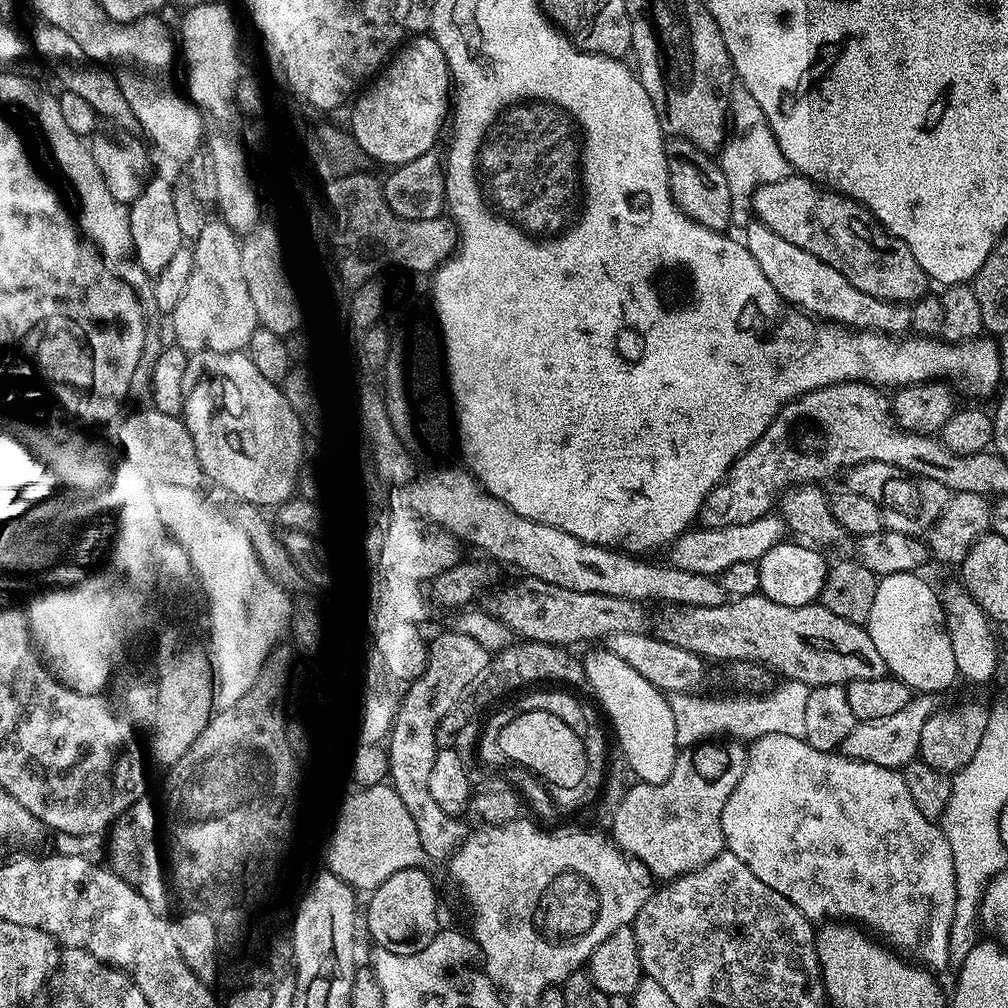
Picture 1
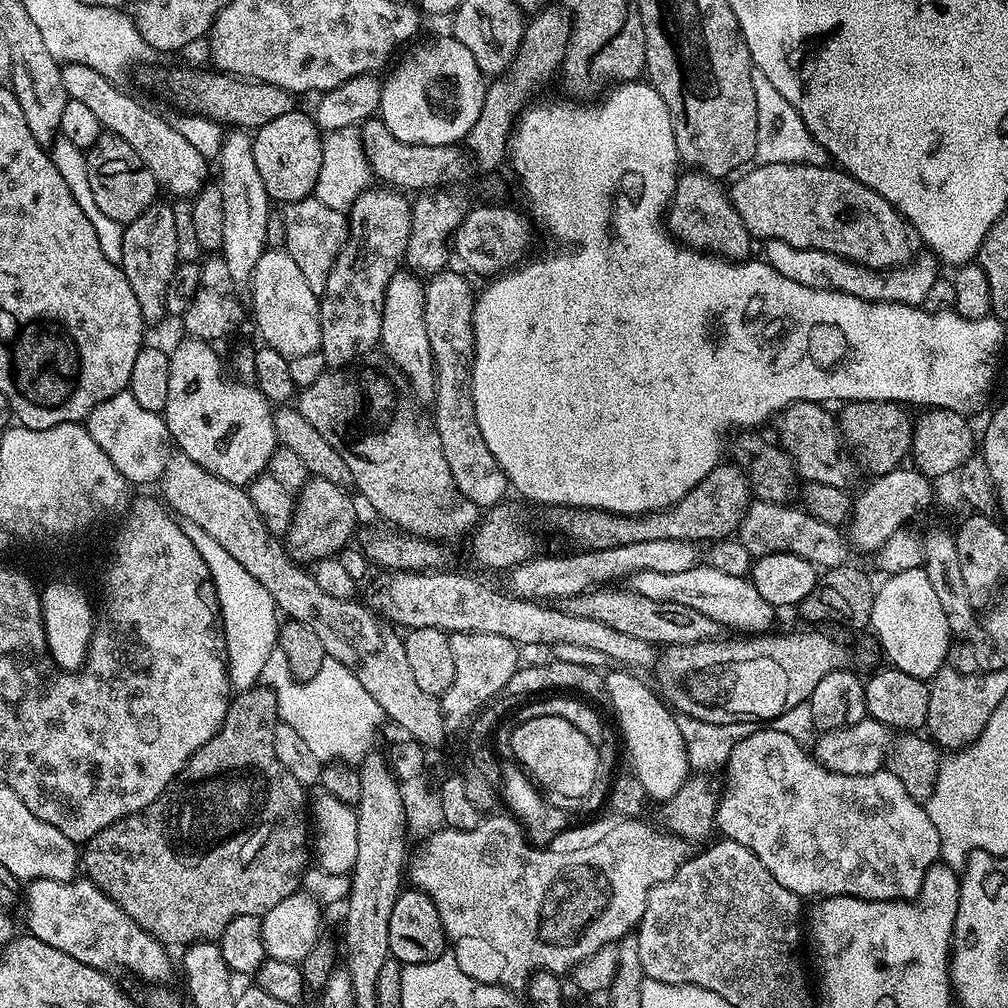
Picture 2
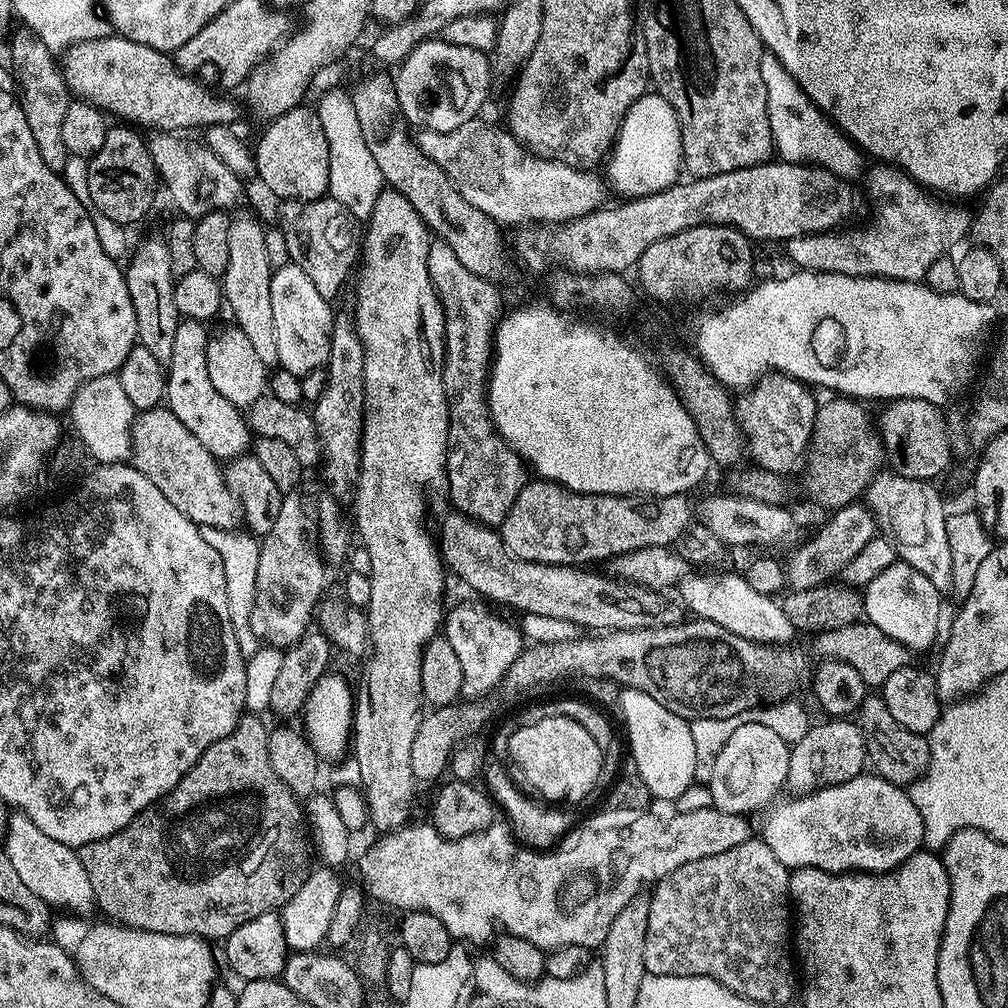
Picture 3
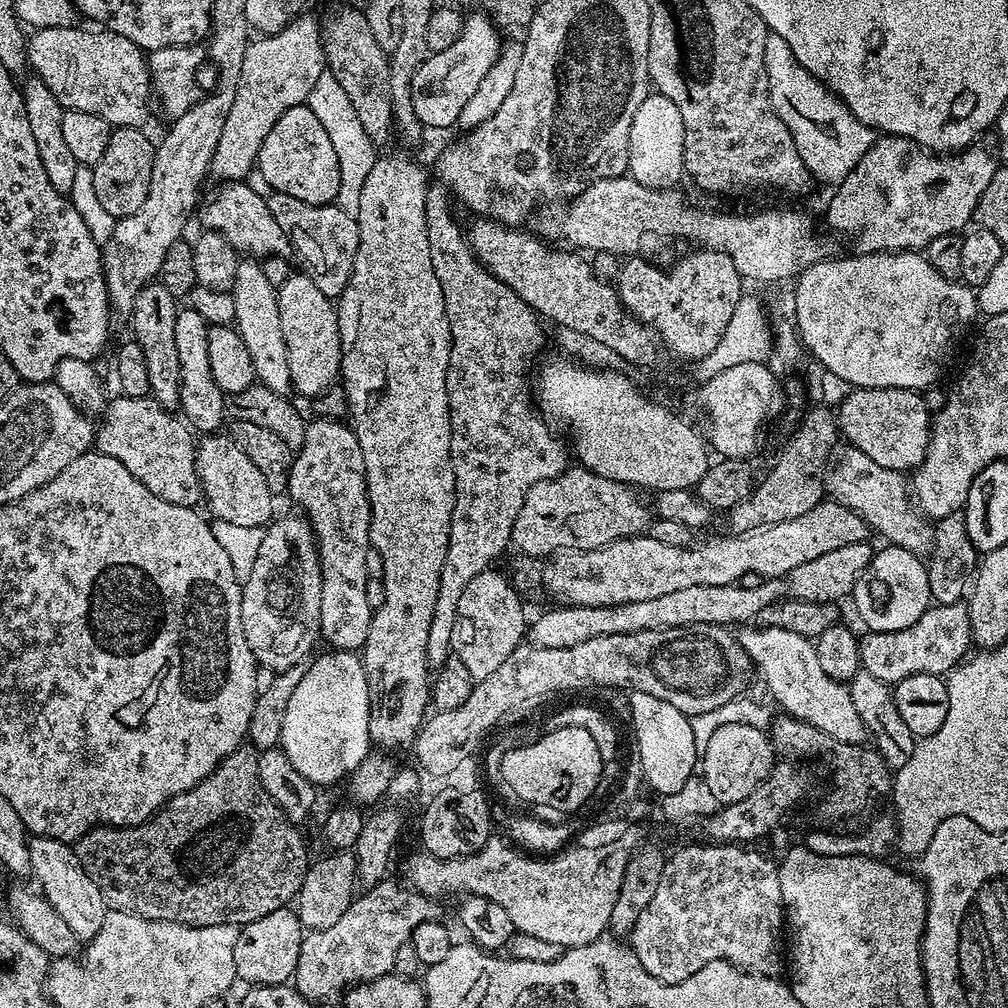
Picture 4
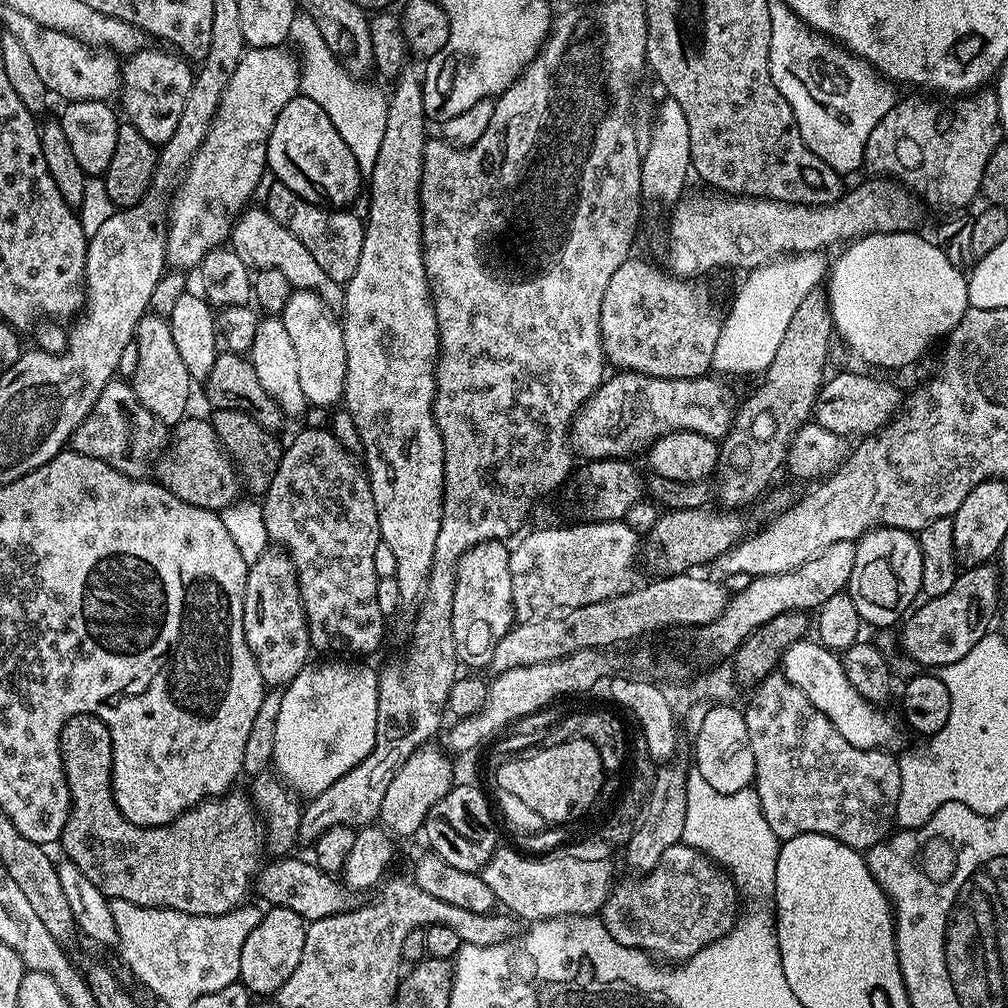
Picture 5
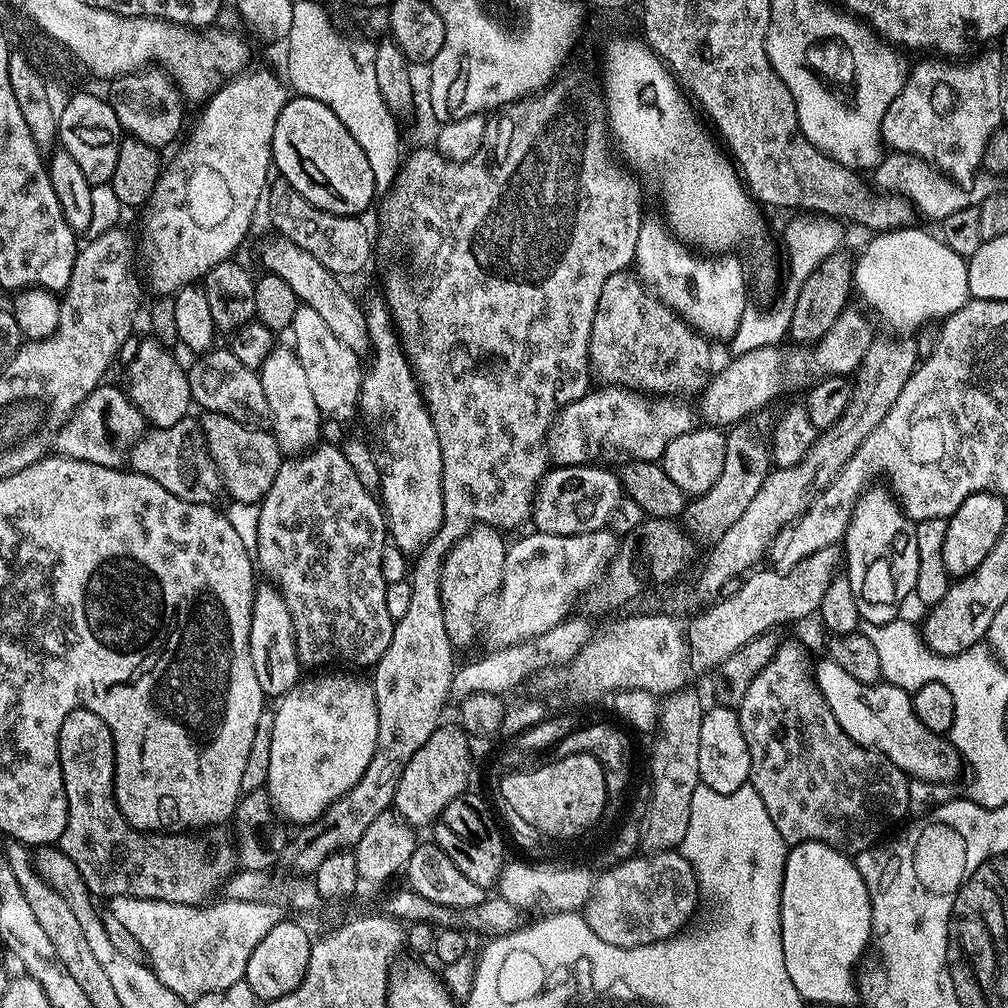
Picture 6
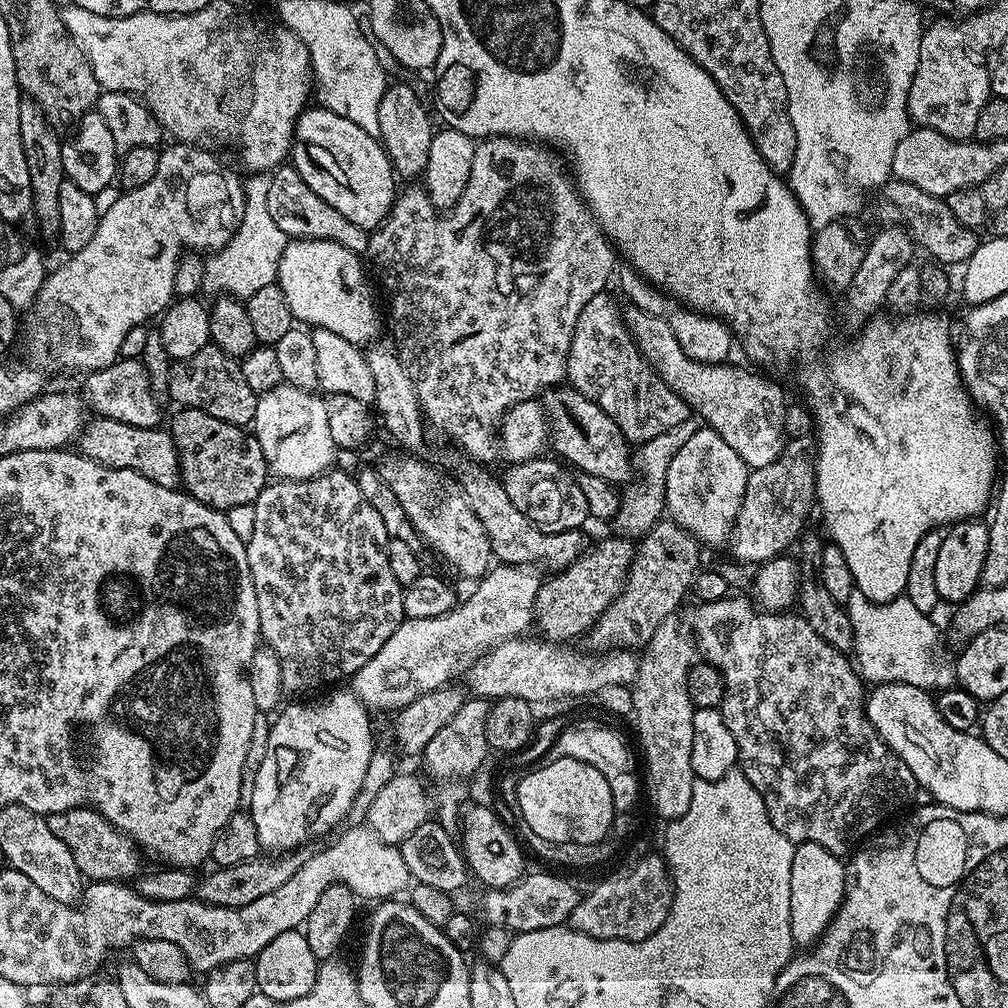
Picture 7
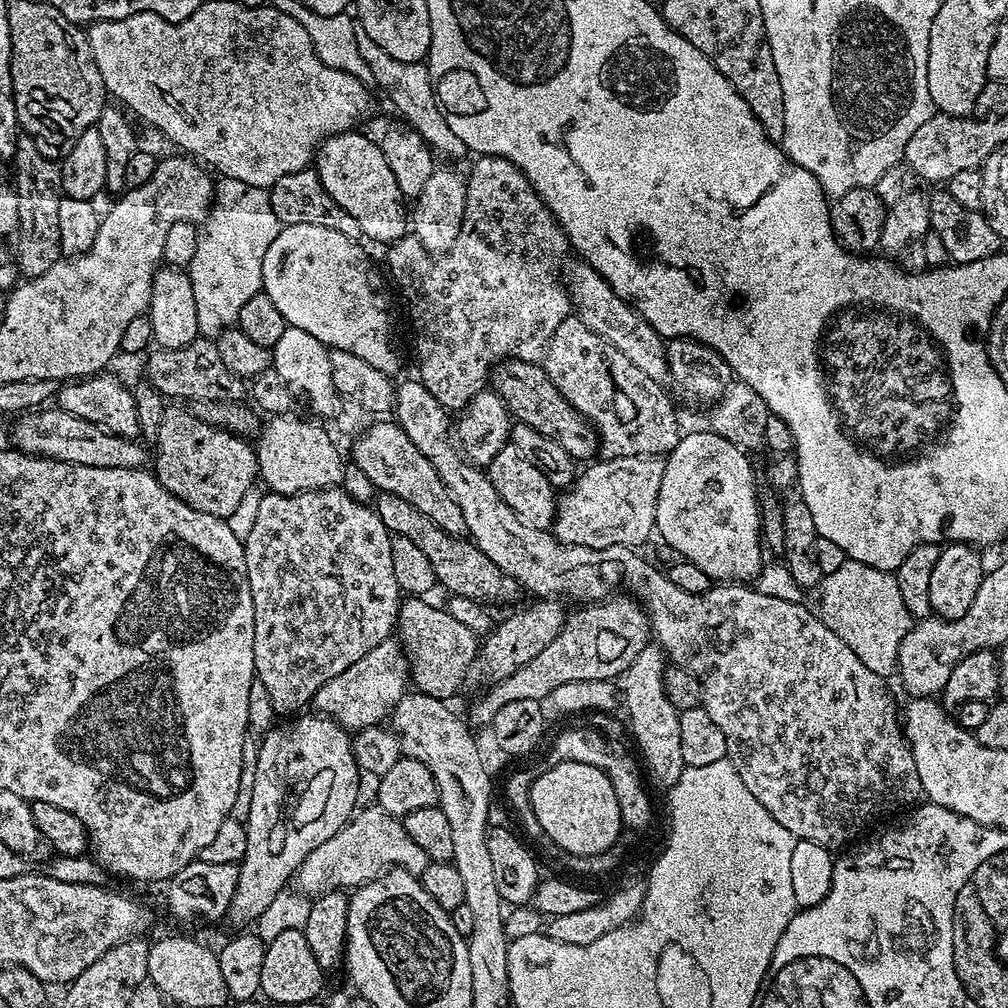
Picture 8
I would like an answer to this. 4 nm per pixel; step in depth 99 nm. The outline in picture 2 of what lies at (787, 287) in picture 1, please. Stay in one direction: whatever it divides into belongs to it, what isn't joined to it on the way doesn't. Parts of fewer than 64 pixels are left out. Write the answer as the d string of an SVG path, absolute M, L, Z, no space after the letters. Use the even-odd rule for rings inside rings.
M770 240L763 245L763 259L778 274L790 278L794 282L802 282L802 286L811 288L825 288L835 292L854 294L863 300L881 300L887 304L923 305L930 286L938 279L938 261L931 254L917 255L907 266L885 268L877 270L846 260L838 254L830 254L822 250L809 248L795 248L781 240Z

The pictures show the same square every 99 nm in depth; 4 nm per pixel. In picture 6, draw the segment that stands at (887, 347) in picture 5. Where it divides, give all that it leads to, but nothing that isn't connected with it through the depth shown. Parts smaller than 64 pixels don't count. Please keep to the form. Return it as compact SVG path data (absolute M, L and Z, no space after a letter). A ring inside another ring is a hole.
M915 228L900 229L871 237L860 260L854 264L854 280L864 288L876 288L876 298L908 316L946 318L967 304L968 260L954 254L943 241L936 241Z

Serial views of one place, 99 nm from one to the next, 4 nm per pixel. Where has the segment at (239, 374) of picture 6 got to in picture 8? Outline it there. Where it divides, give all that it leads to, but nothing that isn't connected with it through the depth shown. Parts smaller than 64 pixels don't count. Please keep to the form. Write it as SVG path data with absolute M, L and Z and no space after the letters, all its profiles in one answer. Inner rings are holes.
M207 338L194 339L181 349L157 347L147 353L147 381L165 398L177 396L177 401L193 400L231 400L240 402L246 396L246 384L241 377L235 376L230 366L222 363L220 347Z

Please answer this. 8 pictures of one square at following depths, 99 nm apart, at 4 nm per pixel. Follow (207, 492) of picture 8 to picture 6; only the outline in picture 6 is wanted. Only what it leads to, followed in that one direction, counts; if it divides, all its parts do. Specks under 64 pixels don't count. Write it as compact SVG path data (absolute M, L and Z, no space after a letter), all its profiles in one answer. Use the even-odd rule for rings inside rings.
M201 411L199 415L198 427L202 433L202 443L207 451L208 459L215 469L219 487L223 491L224 488L228 491L227 499L229 501L246 502L247 504L259 504L270 490L282 463L282 454L272 437L271 431L264 429L263 432L260 426L243 424L226 414Z

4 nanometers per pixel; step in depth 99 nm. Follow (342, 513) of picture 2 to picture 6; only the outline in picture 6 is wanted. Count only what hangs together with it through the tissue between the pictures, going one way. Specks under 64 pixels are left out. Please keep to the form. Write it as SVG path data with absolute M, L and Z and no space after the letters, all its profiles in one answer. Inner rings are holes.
M268 586L257 587L252 597L250 662L254 666L254 678L268 698L284 697L302 679L302 666L296 658L296 645L292 638L290 614L279 592Z

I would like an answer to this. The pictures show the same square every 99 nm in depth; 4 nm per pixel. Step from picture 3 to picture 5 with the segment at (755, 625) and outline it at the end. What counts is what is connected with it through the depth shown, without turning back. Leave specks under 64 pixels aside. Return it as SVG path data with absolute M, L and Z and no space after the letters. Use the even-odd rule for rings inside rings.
M805 638L800 643L786 650L782 657L782 675L802 692L817 710L826 714L830 722L850 742L850 746L859 748L891 749L896 740L896 724L883 711L883 707L869 704L854 690L850 678L846 678L841 657L831 652L823 644L812 638Z

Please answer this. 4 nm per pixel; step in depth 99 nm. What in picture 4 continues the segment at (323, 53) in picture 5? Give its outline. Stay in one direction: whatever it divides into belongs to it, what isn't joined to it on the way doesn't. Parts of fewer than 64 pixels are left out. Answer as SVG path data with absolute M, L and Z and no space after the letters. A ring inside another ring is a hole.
M326 70L319 76L306 103L325 127L330 142L334 145L334 152L338 154L340 178L337 205L347 213L355 215L359 207L359 199L362 198L363 183L366 182L366 177L370 174L370 170L373 169L374 162L378 158L376 145L366 134L365 127L360 122L353 103L350 102L350 98L346 97L346 90L339 86L331 72Z

